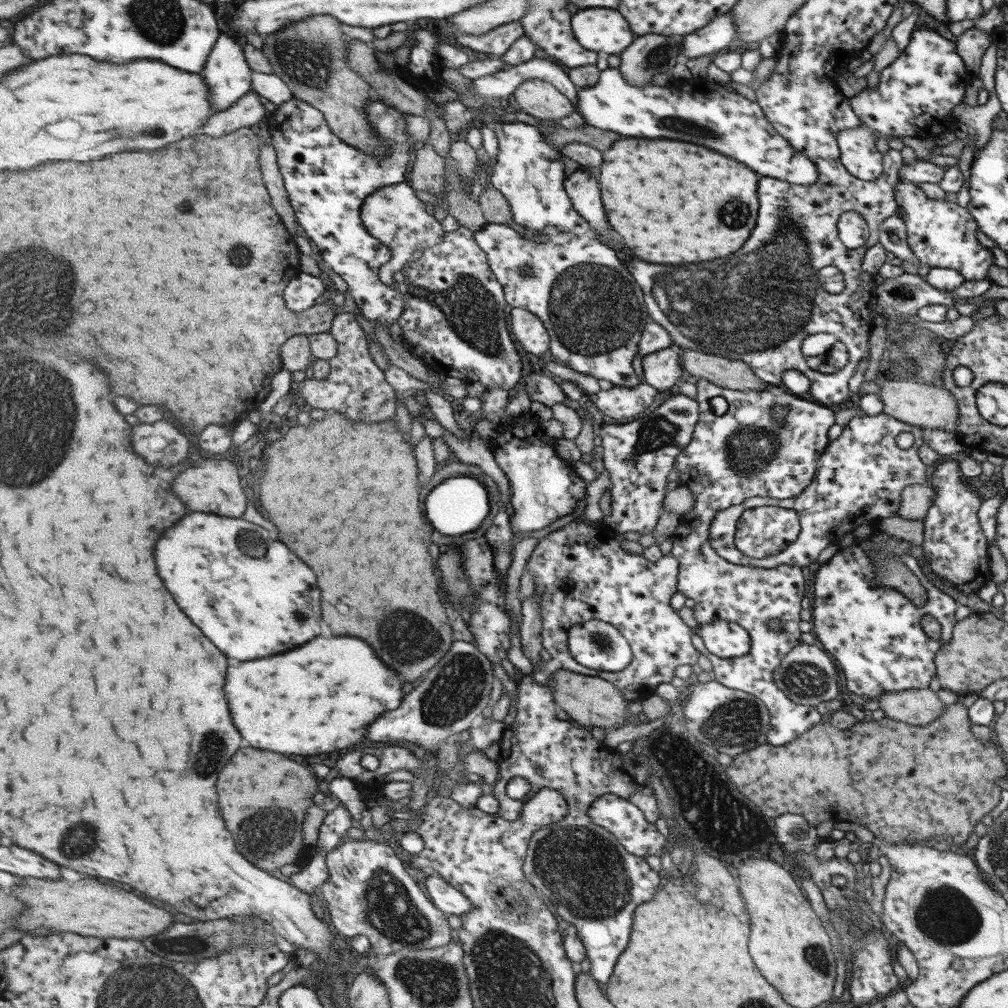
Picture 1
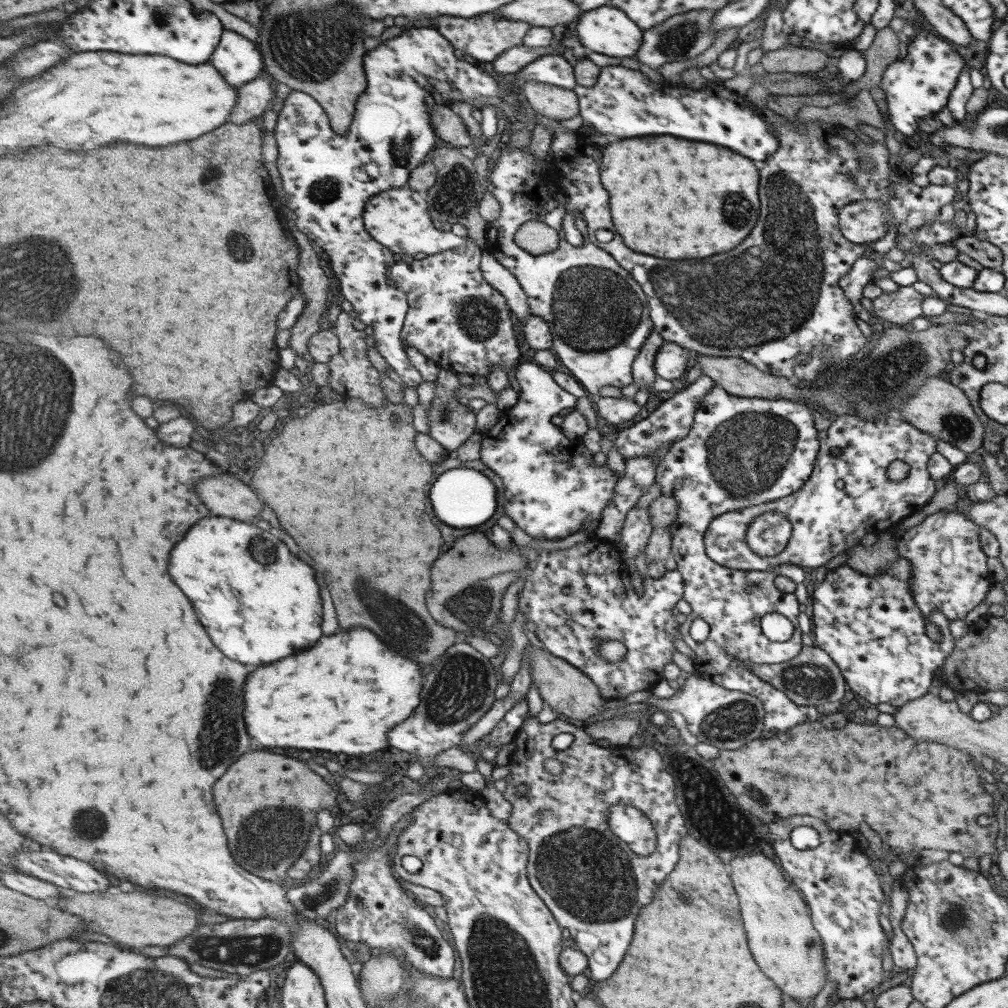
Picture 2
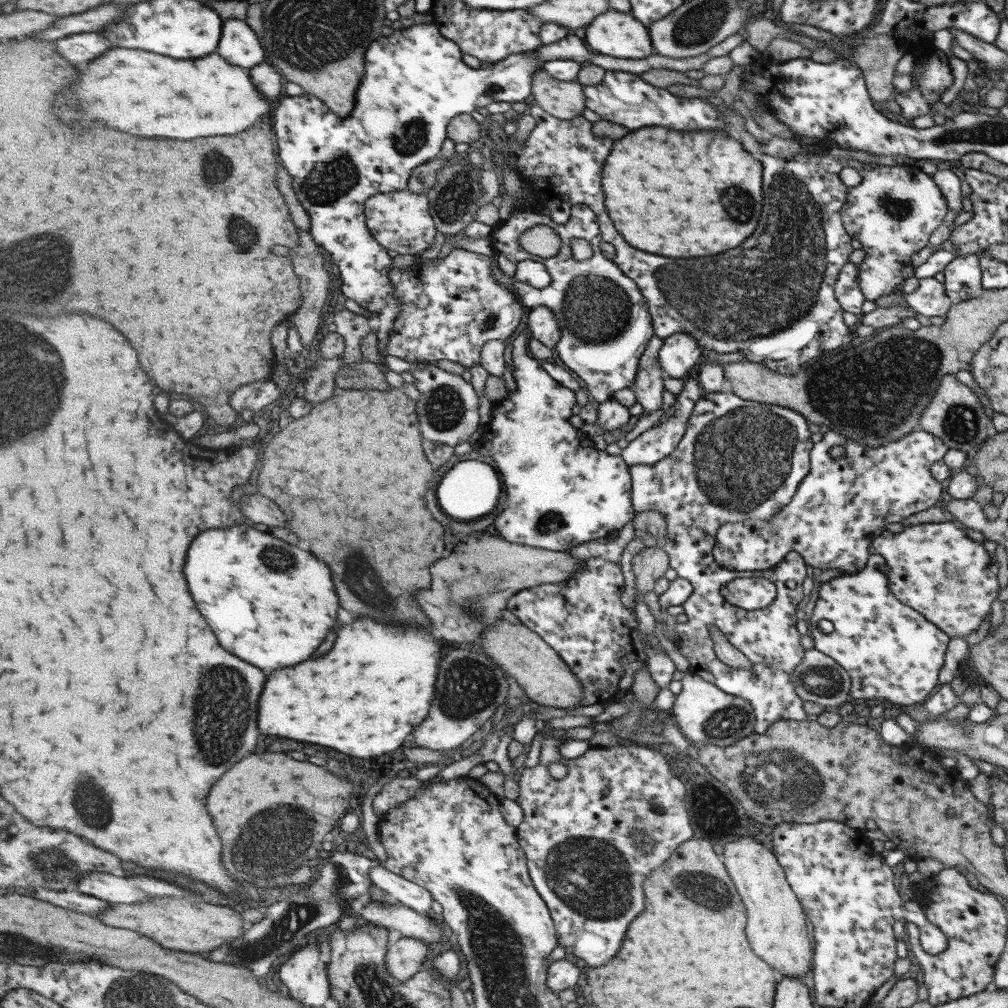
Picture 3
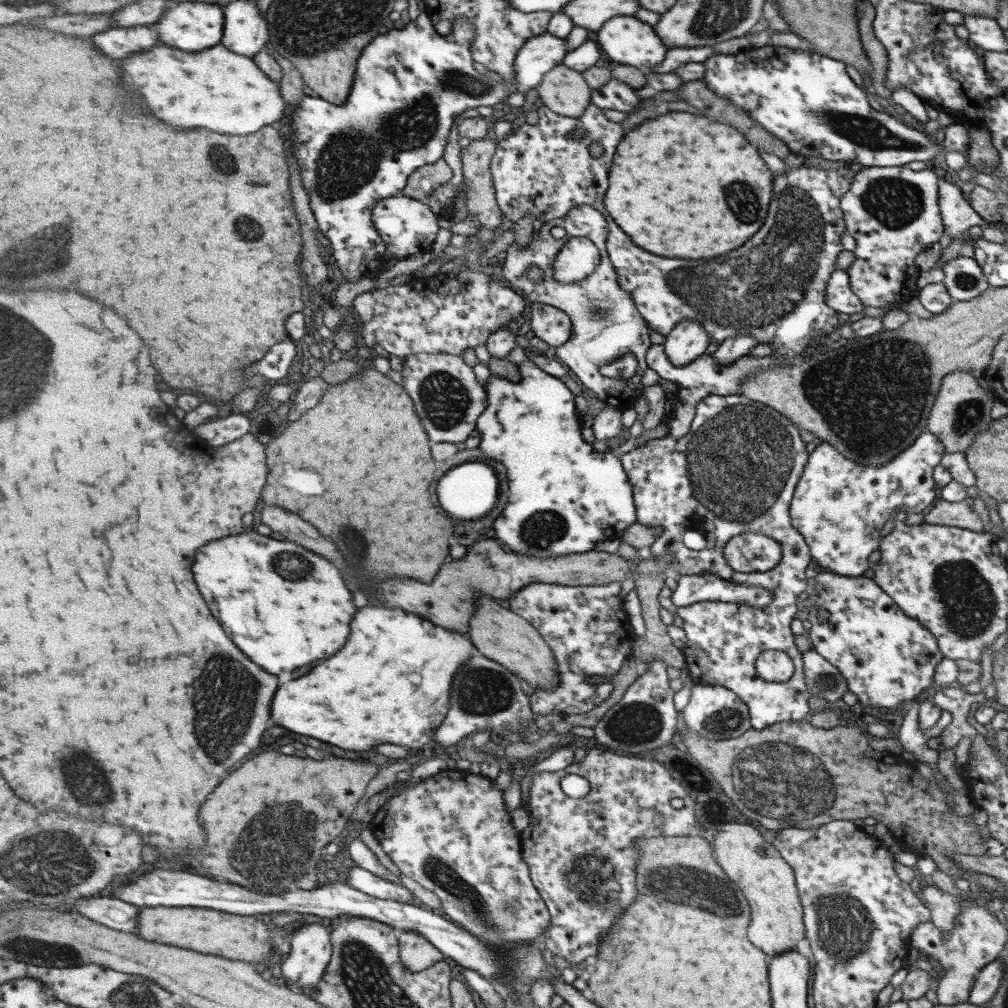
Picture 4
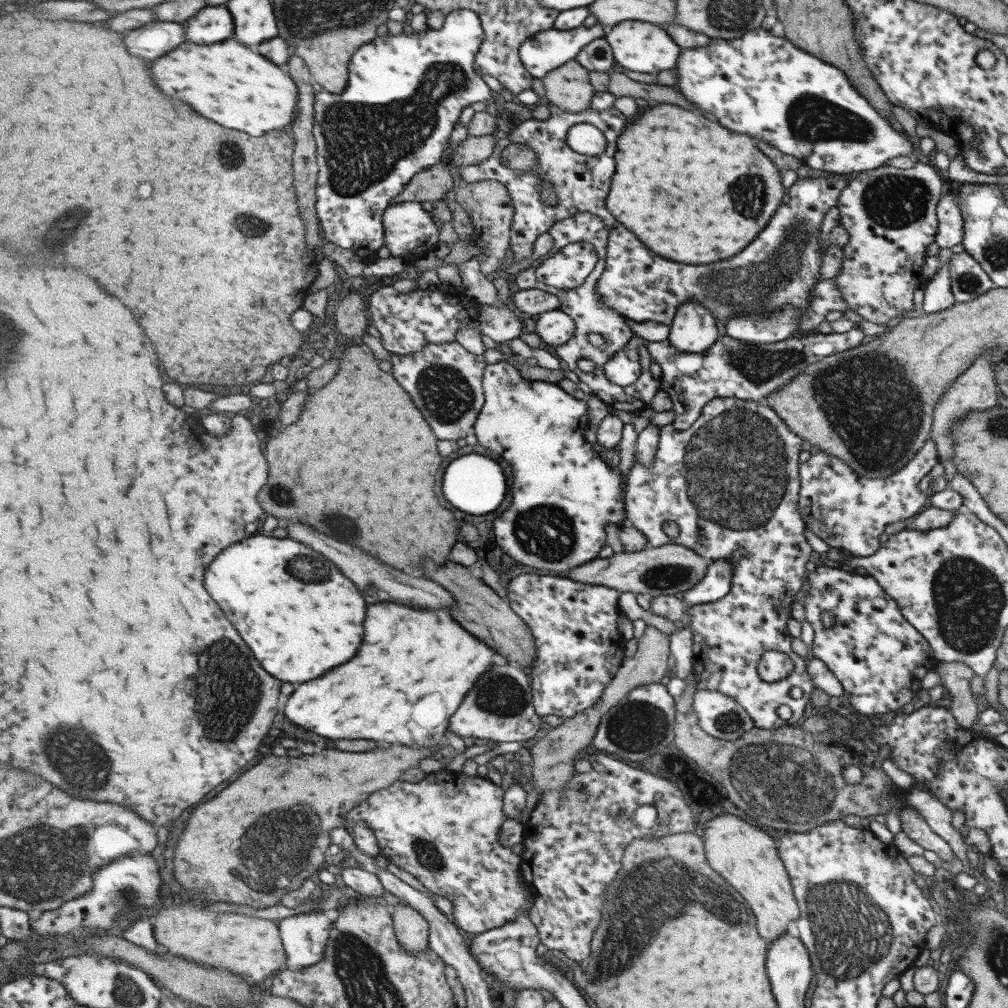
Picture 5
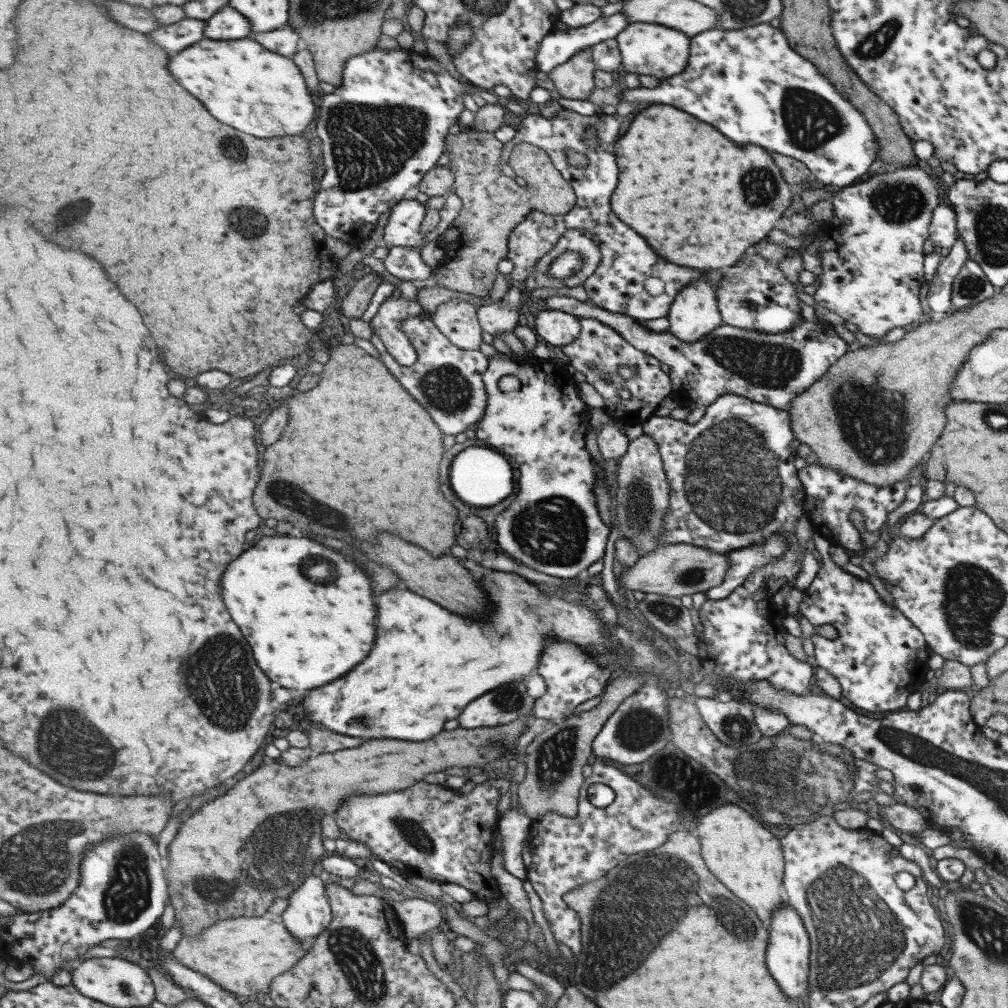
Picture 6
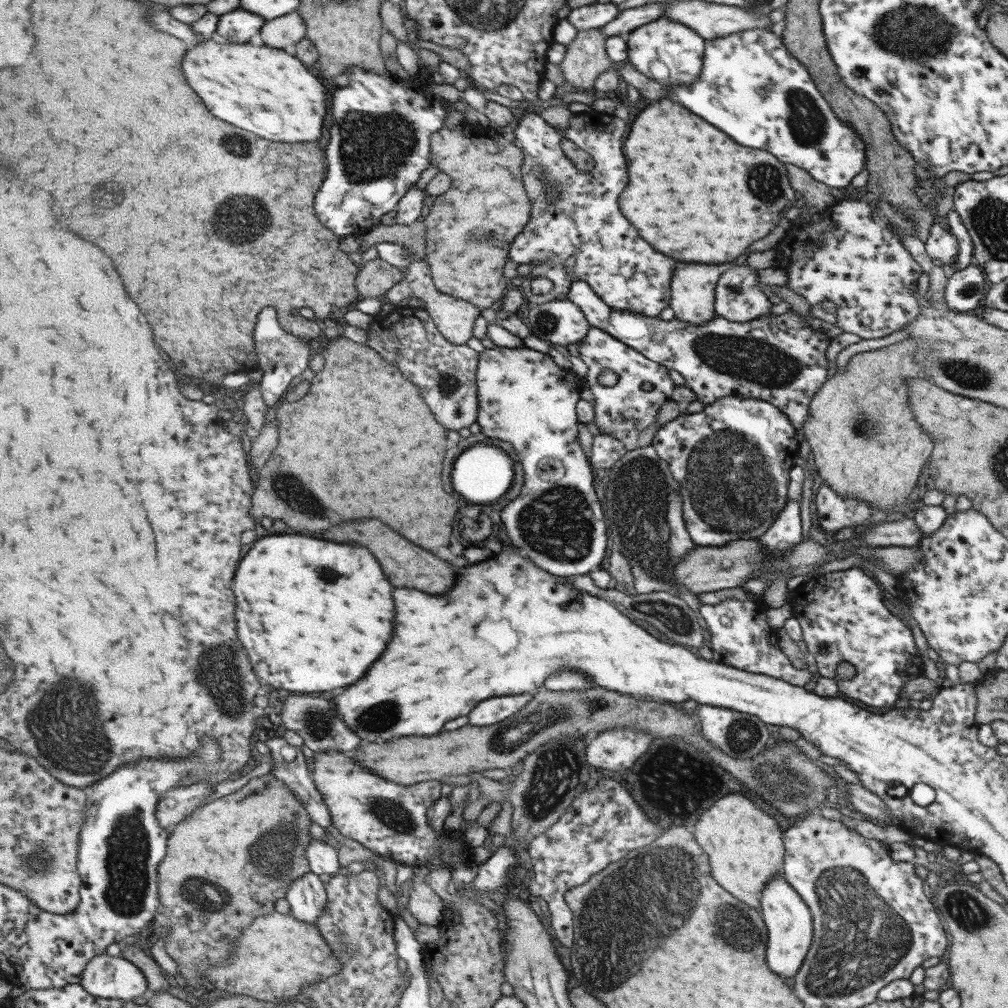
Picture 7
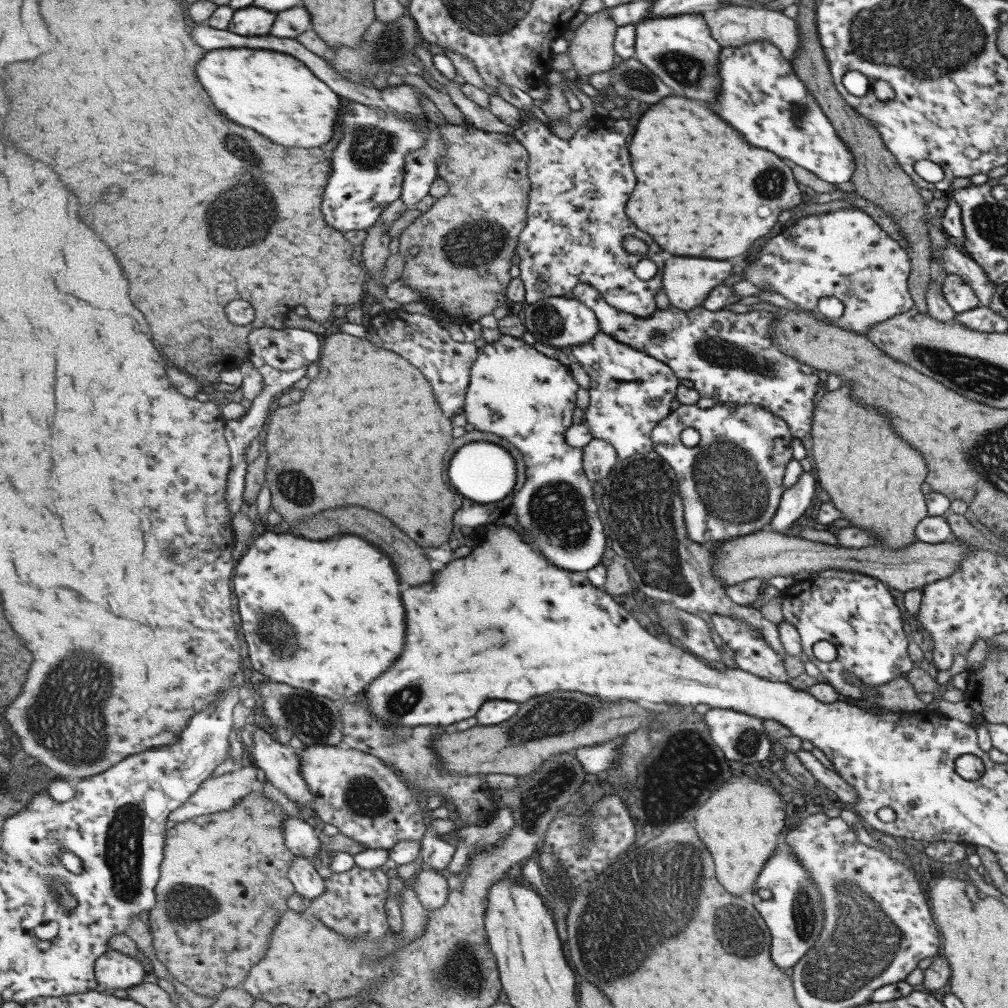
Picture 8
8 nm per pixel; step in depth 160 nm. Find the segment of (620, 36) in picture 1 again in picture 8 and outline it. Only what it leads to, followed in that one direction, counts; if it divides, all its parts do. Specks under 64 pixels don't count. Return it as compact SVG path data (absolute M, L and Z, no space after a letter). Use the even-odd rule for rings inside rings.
M677 14L669 18L649 18L634 26L634 59L651 70L665 86L669 86L671 96L685 96L693 100L713 102L719 90L721 79L717 74L718 56L721 45L713 40L707 24L700 14Z

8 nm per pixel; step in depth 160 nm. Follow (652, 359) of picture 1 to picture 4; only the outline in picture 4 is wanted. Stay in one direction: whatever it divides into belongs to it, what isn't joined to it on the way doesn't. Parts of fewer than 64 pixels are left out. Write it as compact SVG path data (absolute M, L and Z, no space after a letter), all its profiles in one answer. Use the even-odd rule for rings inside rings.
M685 319L664 336L662 346L673 366L687 366L706 352L709 340L701 323Z

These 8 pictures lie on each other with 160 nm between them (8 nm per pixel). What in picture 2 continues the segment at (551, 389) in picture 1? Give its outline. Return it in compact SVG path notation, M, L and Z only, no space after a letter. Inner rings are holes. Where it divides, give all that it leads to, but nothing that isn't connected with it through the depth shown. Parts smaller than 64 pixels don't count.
M523 363L518 367L516 379L521 387L521 394L518 397L518 401L515 405L513 405L510 409L504 410L501 414L501 420L499 420L499 424L495 426L495 430L493 430L493 439L491 436L491 430L485 430L480 432L481 438L481 460L484 464L487 464L489 468L493 468L497 475L500 478L503 478L504 488L505 488L505 496L507 496L507 505L506 505L506 515L509 516L527 535L530 535L532 538L536 539L550 539L550 538L567 538L567 536L571 536L571 534L575 534L575 532L585 532L586 526L591 524L592 522L598 522L599 524L603 521L603 511L609 507L609 503L615 500L616 495L616 486L620 482L620 478L613 474L613 470L604 465L595 466L595 462L593 462L593 454L585 454L585 452L581 452L581 446L577 446L577 440L575 440L575 444L569 444L569 442L573 442L573 440L569 440L569 437L565 436L563 432L561 432L561 426L557 426L557 414L565 414L565 408L574 408L577 406L577 396L573 396L561 388L550 374L549 371L546 370L544 366L540 366L539 364L531 364L531 363Z

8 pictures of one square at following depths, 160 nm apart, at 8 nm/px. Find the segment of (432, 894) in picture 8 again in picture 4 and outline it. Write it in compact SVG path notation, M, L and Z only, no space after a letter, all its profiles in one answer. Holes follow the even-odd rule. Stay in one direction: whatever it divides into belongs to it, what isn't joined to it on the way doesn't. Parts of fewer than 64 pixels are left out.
M413 931L400 932L400 957L413 972L422 971L447 958L428 938Z

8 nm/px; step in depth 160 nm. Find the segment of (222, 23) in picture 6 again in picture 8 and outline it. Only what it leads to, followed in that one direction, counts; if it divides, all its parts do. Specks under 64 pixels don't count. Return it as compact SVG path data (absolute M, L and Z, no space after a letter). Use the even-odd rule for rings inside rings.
M248 6L233 15L229 30L241 36L265 36L272 32L279 13L263 10L258 6Z

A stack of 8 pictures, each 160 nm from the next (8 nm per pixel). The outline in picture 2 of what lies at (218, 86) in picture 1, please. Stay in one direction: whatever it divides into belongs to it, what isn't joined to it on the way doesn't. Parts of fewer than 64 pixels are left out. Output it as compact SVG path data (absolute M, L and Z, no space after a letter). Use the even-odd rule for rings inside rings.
M233 30L222 34L221 46L213 54L213 64L233 86L239 88L265 72L264 56L257 41L251 41Z

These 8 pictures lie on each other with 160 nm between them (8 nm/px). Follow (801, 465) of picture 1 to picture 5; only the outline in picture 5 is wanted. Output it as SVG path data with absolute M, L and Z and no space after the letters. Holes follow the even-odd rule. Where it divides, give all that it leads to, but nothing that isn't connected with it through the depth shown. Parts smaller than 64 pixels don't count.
M713 398L701 408L700 415L693 421L693 425L686 430L677 432L671 424L665 424L659 427L657 453L654 456L654 462L650 466L643 466L640 462L633 461L633 466L629 469L628 489L626 492L626 508L627 508L627 524L636 528L645 536L650 548L676 544L691 548L702 559L713 562L717 559L727 559L733 567L730 590L719 600L713 602L706 602L703 604L694 604L689 607L688 614L690 617L690 627L693 642L693 652L695 658L695 666L693 667L693 676L696 679L698 687L717 690L721 694L728 695L732 698L743 710L751 717L755 728L772 730L779 728L785 724L794 725L797 720L806 712L809 706L810 694L813 690L814 684L811 677L806 671L806 658L801 658L799 655L791 651L792 636L786 629L786 622L790 615L790 607L793 602L793 596L801 588L802 577L805 576L805 564L807 558L811 556L811 547L803 537L803 529L805 523L797 510L797 494L800 489L799 475L798 475L798 454L801 451L801 438L791 433L785 423L770 410L767 405L757 401L743 401L737 398ZM663 522L675 522L677 524L679 533L675 538L669 538L663 531L661 531L661 524ZM704 534L702 543L698 541L698 536ZM769 650L782 652L787 655L787 658L793 663L793 670L781 681L763 682L757 674L757 661L760 656ZM779 706L787 706L791 710L791 716L787 720L782 720L777 715L777 708Z

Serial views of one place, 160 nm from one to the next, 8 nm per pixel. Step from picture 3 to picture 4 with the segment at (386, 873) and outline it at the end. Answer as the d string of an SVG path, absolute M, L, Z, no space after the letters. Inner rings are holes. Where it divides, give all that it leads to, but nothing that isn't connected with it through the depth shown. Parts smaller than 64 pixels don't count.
M359 866L353 867L350 870L347 882L348 886L375 898L400 900L403 903L405 902L405 904L413 904L413 900L416 899L411 890L407 890L402 885L397 885L383 878L379 879L377 875Z

